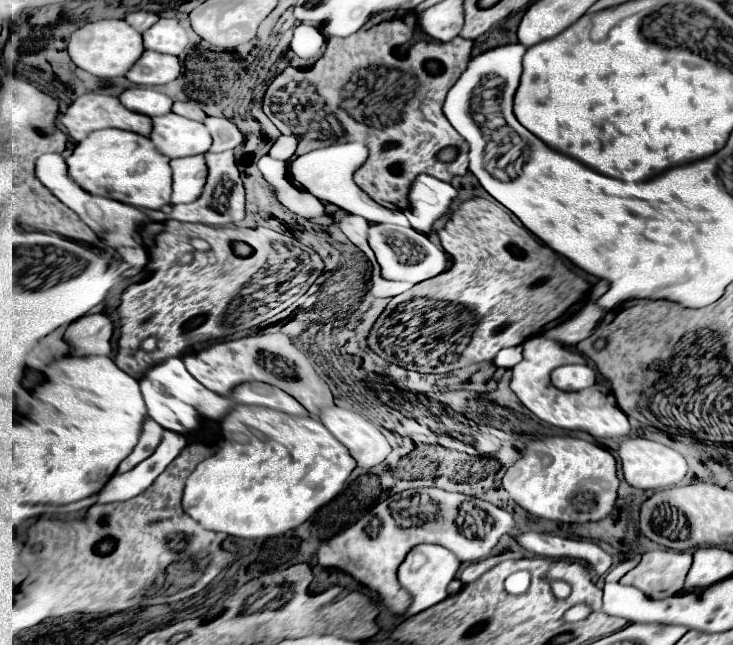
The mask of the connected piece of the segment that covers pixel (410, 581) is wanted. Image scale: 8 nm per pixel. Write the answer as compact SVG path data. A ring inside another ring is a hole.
M416 545L406 555L404 563L400 563L400 567L396 571L400 587L404 587L412 597L412 603L410 603L410 607L406 611L406 617L412 617L412 615L436 605L436 603L440 603L442 599L446 599L448 597L446 587L454 579L458 567L460 567L460 561L446 547L442 547L442 545Z

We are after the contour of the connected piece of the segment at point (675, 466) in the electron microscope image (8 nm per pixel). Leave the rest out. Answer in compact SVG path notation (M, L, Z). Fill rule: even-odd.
M642 437L624 439L618 447L618 453L620 453L620 459L622 459L624 479L632 487L638 487L638 489L668 489L668 487L674 487L684 479L684 475L688 471L686 459L678 451L674 451L674 449L662 445L662 443L642 439Z

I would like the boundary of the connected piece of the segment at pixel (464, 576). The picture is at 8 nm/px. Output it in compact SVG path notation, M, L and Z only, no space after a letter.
M504 553L504 555L498 555L498 557L488 557L488 559L484 559L484 561L472 563L472 565L468 565L468 567L460 573L460 581L462 581L464 585L476 581L482 573L486 573L488 569L492 569L494 565L498 565L498 563L504 561L504 559L510 559L510 553Z

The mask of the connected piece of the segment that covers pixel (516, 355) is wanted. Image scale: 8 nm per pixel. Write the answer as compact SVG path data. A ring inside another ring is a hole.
M506 347L496 355L494 363L496 363L496 367L512 369L520 359L522 359L522 347Z

